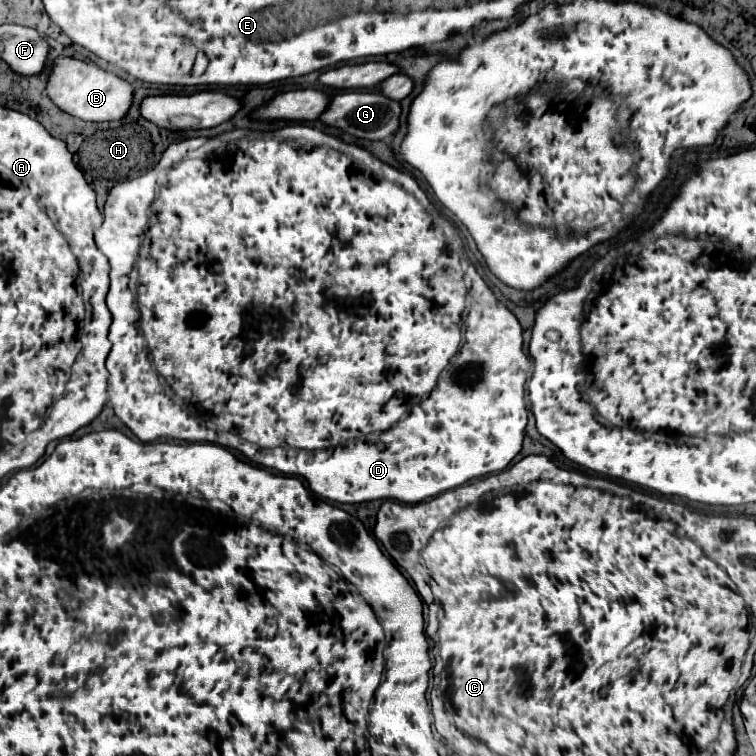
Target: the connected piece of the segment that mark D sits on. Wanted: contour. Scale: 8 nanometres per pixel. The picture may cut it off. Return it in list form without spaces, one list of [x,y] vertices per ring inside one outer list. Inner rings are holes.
[[[304,124],[286,125],[281,129],[264,133],[254,130],[234,130],[234,132],[220,134],[216,138],[197,137],[192,140],[184,140],[184,142],[172,144],[170,148],[167,148],[159,164],[162,164],[162,168],[166,168],[167,172],[164,171],[165,169],[160,169],[157,164],[143,175],[126,179],[126,182],[120,182],[110,190],[108,200],[104,204],[104,222],[94,234],[98,250],[110,260],[110,266],[112,266],[108,308],[114,316],[114,322],[112,322],[110,334],[108,334],[108,338],[112,342],[112,350],[106,360],[106,368],[110,372],[110,380],[108,380],[110,404],[112,404],[116,416],[142,442],[152,442],[152,440],[170,436],[170,438],[188,440],[188,442],[204,442],[206,440],[206,442],[220,444],[220,446],[228,448],[228,438],[224,438],[222,432],[238,434],[242,440],[248,440],[248,442],[240,442],[240,452],[250,462],[254,462],[262,468],[268,468],[268,470],[278,470],[282,474],[304,476],[308,480],[312,492],[316,492],[318,496],[322,496],[326,500],[342,502],[342,504],[344,502],[358,504],[358,502],[370,502],[370,500],[396,500],[396,502],[404,502],[404,504],[418,504],[418,502],[438,496],[446,490],[458,488],[458,486],[470,482],[472,478],[480,478],[480,476],[486,476],[492,472],[502,472],[514,460],[514,456],[520,452],[522,440],[524,440],[524,428],[526,428],[524,392],[526,381],[532,372],[532,361],[528,355],[524,354],[524,348],[522,348],[522,326],[516,320],[516,316],[504,304],[500,304],[496,300],[496,296],[492,294],[492,290],[488,288],[484,279],[480,278],[474,264],[466,255],[463,240],[456,229],[450,226],[448,220],[442,220],[438,216],[438,210],[410,174],[398,172],[396,168],[380,162],[378,158],[374,158],[368,150],[364,150],[360,146],[346,144],[336,136],[328,136],[320,130],[304,126]],[[196,148],[200,148],[198,156],[186,158],[186,154]],[[138,256],[140,256],[140,260],[138,260],[136,300],[134,300],[134,294],[130,290],[130,272],[132,272],[132,266]],[[454,354],[456,354],[456,368],[466,370],[466,372],[456,372],[456,374],[460,374],[456,378],[452,376],[452,372],[448,368],[444,370],[444,366],[448,366],[448,362]],[[470,364],[480,368],[478,382],[476,382],[476,378],[470,380]],[[158,374],[164,376],[164,380],[168,382],[168,386],[172,388],[176,398],[180,398],[182,406],[172,402],[164,394]],[[374,430],[376,432],[386,430],[386,432],[382,436],[378,436],[376,440],[367,442],[364,436]]]

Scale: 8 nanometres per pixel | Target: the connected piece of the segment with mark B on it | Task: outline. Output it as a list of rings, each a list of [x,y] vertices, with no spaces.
[[[58,56],[52,64],[46,92],[60,110],[64,110],[80,120],[104,122],[104,120],[120,120],[126,116],[130,102],[132,102],[134,86],[130,86],[126,80],[118,78],[116,74],[98,68],[92,62],[76,60],[70,56]]]

